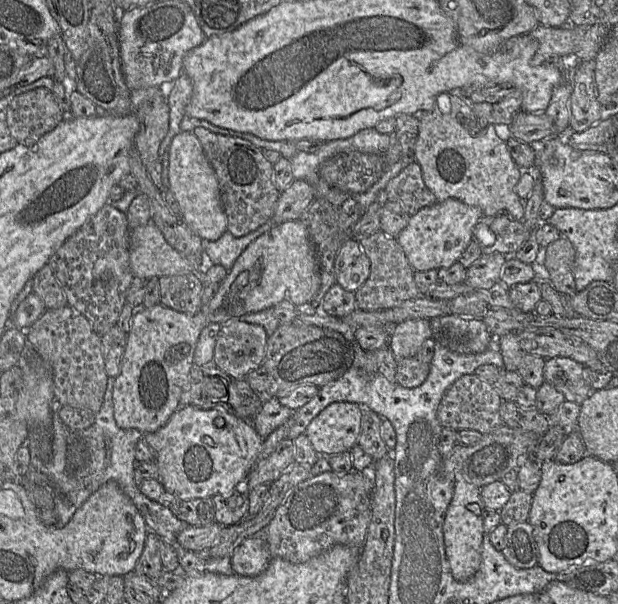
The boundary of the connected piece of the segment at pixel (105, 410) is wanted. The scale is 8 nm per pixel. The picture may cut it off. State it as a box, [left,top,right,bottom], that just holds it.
[27,377,189,547]

